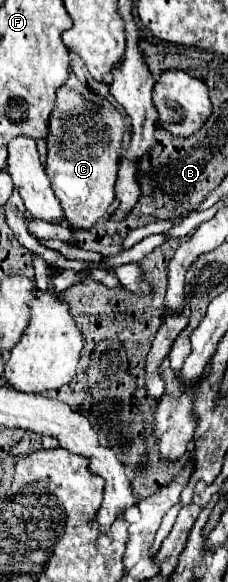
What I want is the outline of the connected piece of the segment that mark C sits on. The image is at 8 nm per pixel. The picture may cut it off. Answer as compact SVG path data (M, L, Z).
M69 71L67 83L57 91L55 111L51 111L49 135L45 141L47 175L61 201L65 219L73 229L89 229L95 221L109 215L109 207L115 199L115 171L119 169L125 131L125 117L103 95L91 91Z

